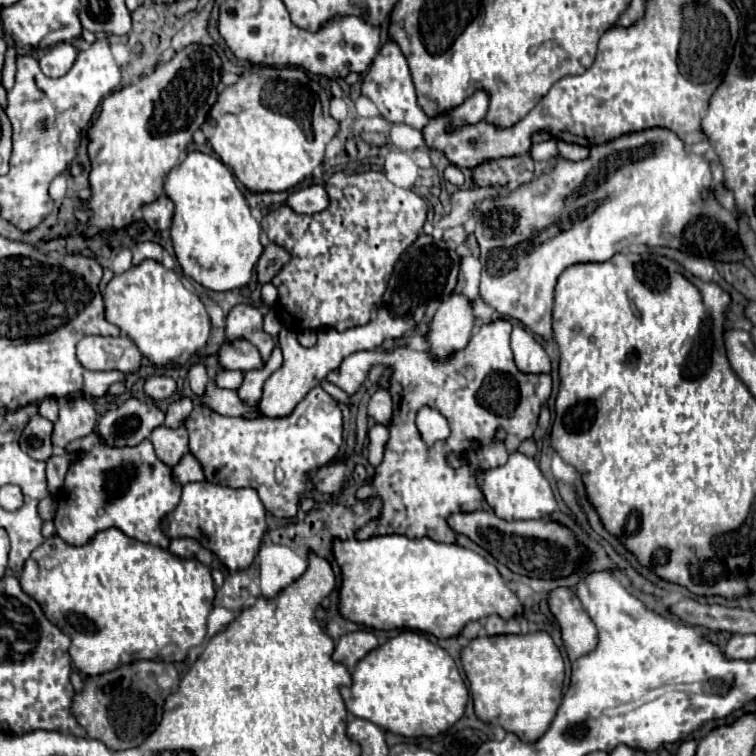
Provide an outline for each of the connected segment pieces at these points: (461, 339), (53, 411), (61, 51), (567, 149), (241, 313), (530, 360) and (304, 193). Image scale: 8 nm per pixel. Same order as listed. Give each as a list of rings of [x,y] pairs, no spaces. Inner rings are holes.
[[[450,295],[444,299],[426,333],[432,359],[448,359],[448,355],[462,351],[470,339],[472,325],[474,317],[468,299],[462,295]]]
[[[44,399],[38,403],[38,415],[46,417],[48,421],[56,421],[58,419],[58,403],[56,399]]]
[[[60,43],[56,47],[52,47],[42,59],[40,59],[40,67],[42,67],[42,73],[46,77],[60,77],[60,75],[66,75],[72,67],[72,63],[76,61],[76,55],[80,51],[70,45],[70,43]]]
[[[556,141],[558,143],[558,153],[562,159],[568,161],[580,161],[582,159],[582,147],[574,145],[574,143],[564,143],[564,141]]]
[[[236,305],[228,313],[228,325],[226,325],[226,335],[244,335],[252,345],[258,347],[260,355],[264,361],[268,361],[274,341],[270,335],[262,331],[262,313],[252,307],[252,305]]]
[[[522,327],[512,331],[512,353],[514,363],[524,373],[550,373],[550,357],[544,347]]]
[[[310,185],[290,193],[286,205],[290,205],[296,213],[320,213],[328,207],[328,193],[322,185]]]

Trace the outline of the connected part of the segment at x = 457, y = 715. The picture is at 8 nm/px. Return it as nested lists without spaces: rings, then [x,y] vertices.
[[[404,631],[370,651],[352,673],[352,685],[342,693],[346,709],[404,737],[436,737],[464,717],[468,689],[454,659],[430,637]]]

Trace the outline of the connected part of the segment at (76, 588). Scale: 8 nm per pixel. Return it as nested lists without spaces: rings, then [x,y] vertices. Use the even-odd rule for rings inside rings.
[[[106,529],[100,531],[88,545],[82,547],[70,547],[66,545],[58,535],[46,539],[28,559],[28,563],[24,565],[24,571],[20,575],[20,587],[24,587],[24,591],[28,595],[32,595],[32,599],[36,599],[46,615],[46,619],[60,627],[60,631],[68,633],[68,637],[72,639],[70,645],[70,657],[74,667],[84,673],[84,675],[102,675],[104,671],[112,671],[112,667],[120,667],[124,663],[134,663],[136,659],[156,659],[156,661],[166,661],[166,663],[180,663],[188,657],[188,651],[194,645],[200,645],[206,637],[206,625],[208,625],[208,615],[214,609],[214,581],[210,577],[210,569],[206,565],[202,565],[196,559],[184,561],[172,553],[168,553],[166,549],[154,547],[154,545],[146,545],[142,541],[136,541],[128,535],[124,535],[120,529]]]

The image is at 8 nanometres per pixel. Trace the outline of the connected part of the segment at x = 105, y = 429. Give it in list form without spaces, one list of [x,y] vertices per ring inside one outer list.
[[[128,399],[116,409],[108,409],[96,425],[96,433],[108,447],[136,447],[164,423],[164,413],[154,405]]]

